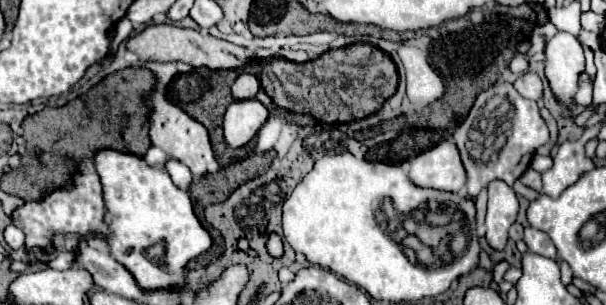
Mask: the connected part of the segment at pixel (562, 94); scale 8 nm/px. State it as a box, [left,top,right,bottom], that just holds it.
[546,32,584,112]

